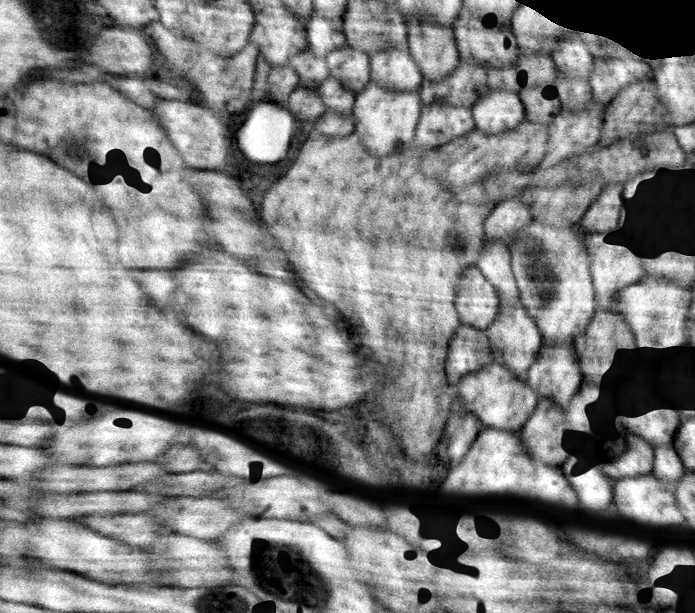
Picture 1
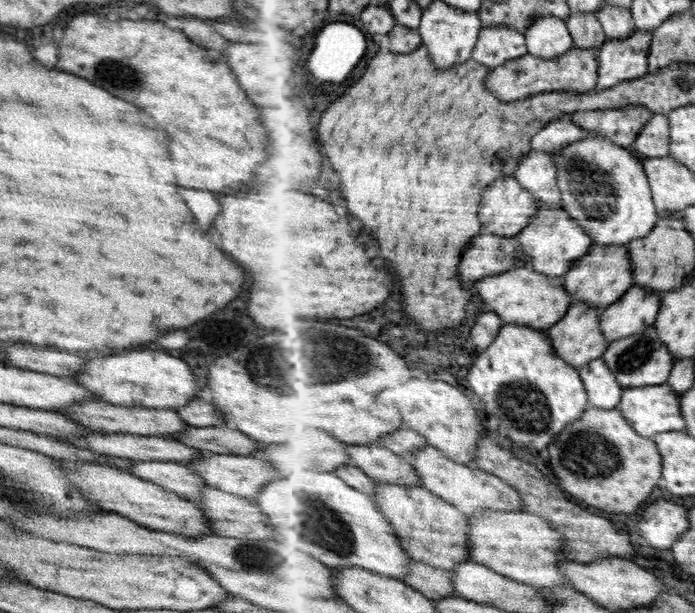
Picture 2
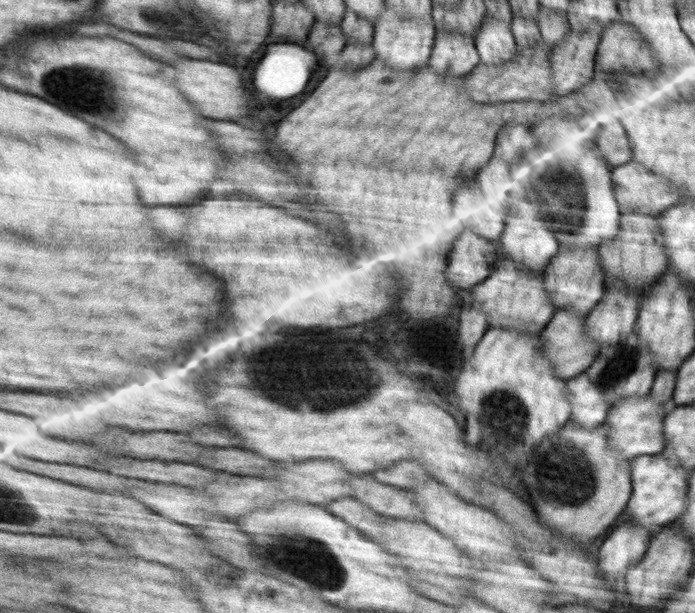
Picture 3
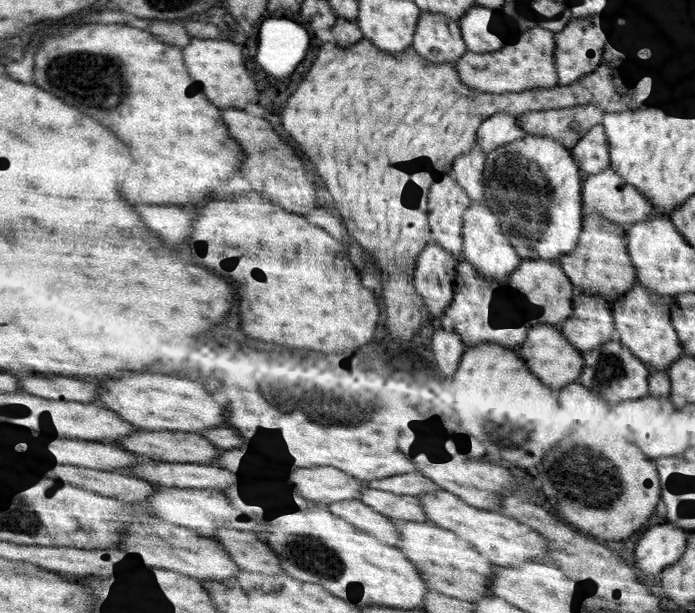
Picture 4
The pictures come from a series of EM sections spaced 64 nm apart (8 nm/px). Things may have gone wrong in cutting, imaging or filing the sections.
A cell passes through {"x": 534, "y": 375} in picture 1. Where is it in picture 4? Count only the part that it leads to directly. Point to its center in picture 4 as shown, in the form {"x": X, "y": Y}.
{"x": 543, "y": 289}

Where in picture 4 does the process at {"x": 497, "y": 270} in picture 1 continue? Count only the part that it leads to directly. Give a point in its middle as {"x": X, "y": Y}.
{"x": 469, "y": 170}

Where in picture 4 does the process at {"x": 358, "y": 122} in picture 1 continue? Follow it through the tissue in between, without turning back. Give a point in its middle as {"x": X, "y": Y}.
{"x": 391, "y": 21}

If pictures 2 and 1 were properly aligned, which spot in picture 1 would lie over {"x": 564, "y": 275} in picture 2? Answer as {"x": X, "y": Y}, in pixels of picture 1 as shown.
{"x": 527, "y": 368}

